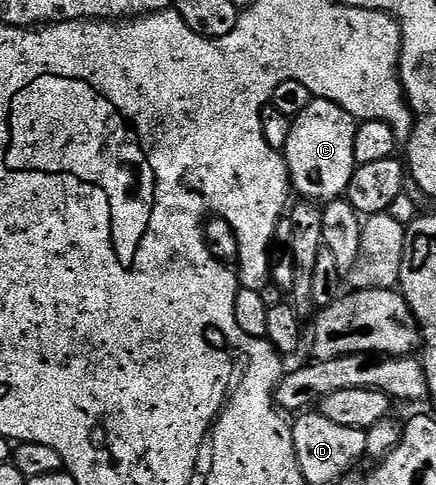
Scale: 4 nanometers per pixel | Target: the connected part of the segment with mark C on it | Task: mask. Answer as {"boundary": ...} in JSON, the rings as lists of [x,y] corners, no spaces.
{"boundary":[[[315,98],[311,102],[311,106],[307,106],[307,110],[303,110],[303,114],[292,117],[290,126],[289,126],[289,137],[285,143],[283,149],[283,155],[285,157],[285,164],[289,168],[289,178],[291,181],[291,188],[294,193],[297,192],[298,197],[304,198],[309,202],[330,202],[332,200],[344,197],[348,190],[348,184],[352,180],[354,169],[357,168],[357,163],[355,162],[355,134],[357,133],[358,121],[353,119],[353,115],[349,113],[348,107],[344,103],[336,104],[333,100],[321,100],[321,98]]]}

